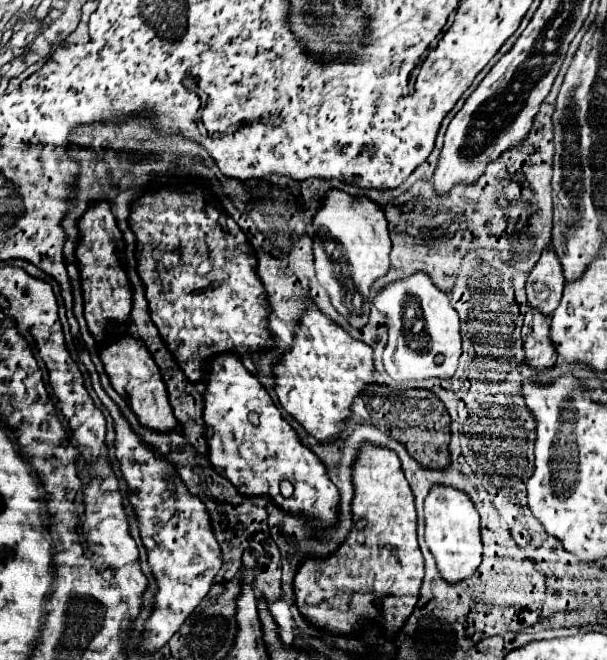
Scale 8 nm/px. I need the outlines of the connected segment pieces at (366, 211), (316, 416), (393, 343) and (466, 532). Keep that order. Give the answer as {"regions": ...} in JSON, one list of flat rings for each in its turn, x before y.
{"regions":[[[331,190,313,218,309,234,315,248,317,278,329,292,331,304,353,328,363,328,369,320,371,286,391,268,391,240,383,210,369,198,355,198,341,190]],[[307,302,307,306,309,310,297,324,291,352,275,366,275,392,283,410,293,416,309,436,319,444,331,444,341,436,341,424,351,416,353,400,361,396,369,384,375,384,373,348,353,340,341,326,313,306,313,302]],[[417,272,385,286,385,290,375,296,373,304,389,320,389,342,383,352,383,364,393,380,453,378,461,356,459,316,449,304,449,296,441,292,427,274]],[[433,486,433,490,425,498,425,542,445,582,457,584,475,574,481,564,483,548,479,532,479,514,467,494,447,486]]]}

